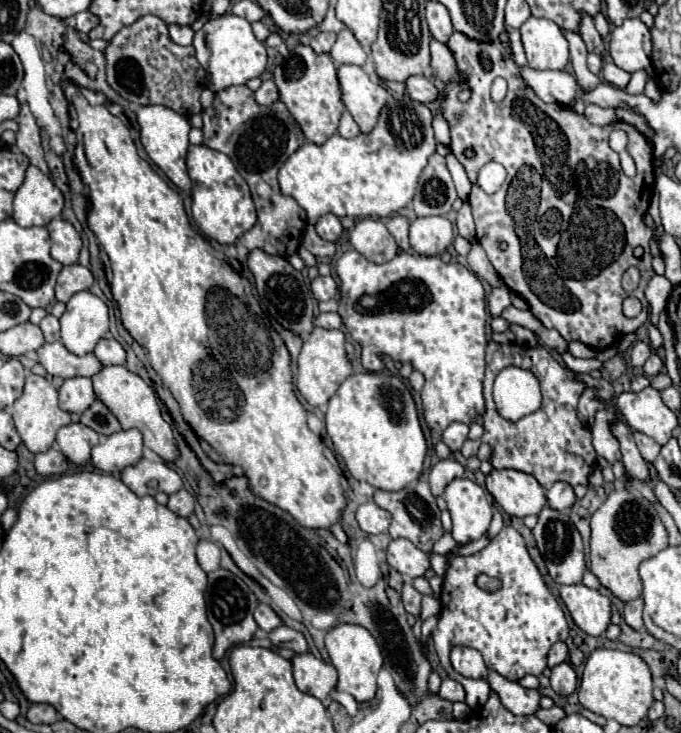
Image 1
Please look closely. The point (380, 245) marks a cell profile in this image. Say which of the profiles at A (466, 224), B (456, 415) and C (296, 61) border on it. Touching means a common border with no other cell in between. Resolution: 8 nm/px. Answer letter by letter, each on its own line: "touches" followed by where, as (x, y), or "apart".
A: apart
B: touches (373, 261)
C: apart

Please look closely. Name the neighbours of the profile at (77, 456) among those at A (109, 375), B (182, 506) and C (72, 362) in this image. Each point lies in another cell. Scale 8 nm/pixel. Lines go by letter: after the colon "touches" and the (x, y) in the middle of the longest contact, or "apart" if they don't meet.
A: apart
B: apart
C: apart

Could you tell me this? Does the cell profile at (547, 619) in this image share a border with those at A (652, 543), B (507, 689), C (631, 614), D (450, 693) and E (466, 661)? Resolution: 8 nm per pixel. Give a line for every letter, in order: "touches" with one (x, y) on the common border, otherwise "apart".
A: apart
B: touches (503, 675)
C: apart
D: touches (461, 684)
E: touches (460, 673)

